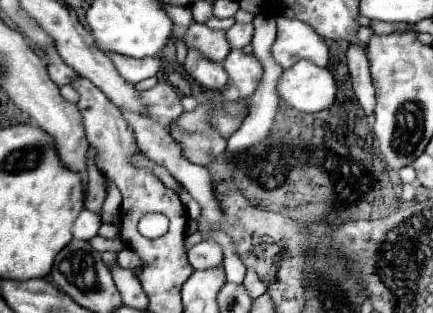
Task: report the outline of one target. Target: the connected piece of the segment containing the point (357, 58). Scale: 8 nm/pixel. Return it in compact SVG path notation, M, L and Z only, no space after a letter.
M349 43L347 67L349 67L349 73L351 73L353 91L359 99L359 103L363 105L365 115L371 115L373 107L375 107L375 89L371 85L371 75L369 75L369 63L367 63L367 57L365 57L365 49L359 43Z

